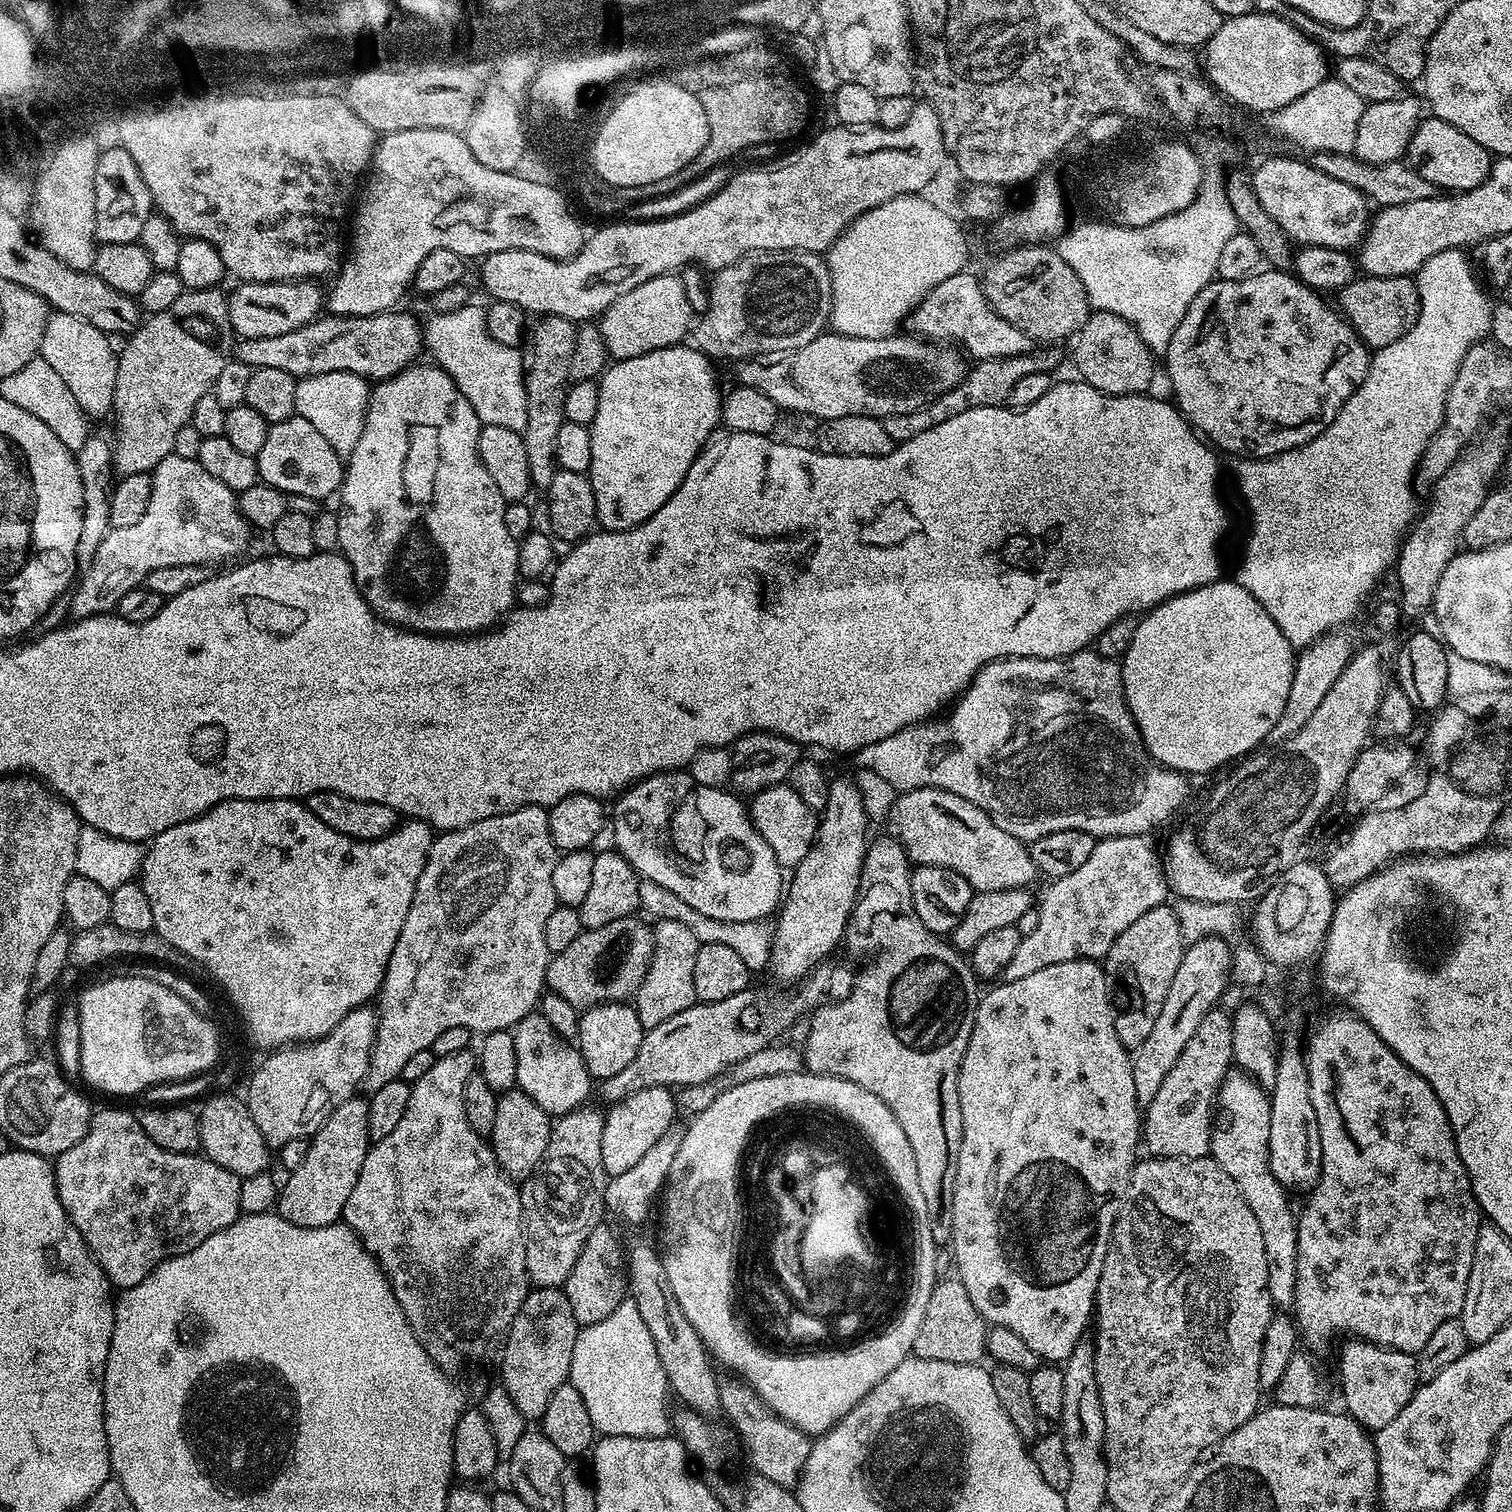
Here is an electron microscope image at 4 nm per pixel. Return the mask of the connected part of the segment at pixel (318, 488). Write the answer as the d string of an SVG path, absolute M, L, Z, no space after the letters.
M298 415L271 425L266 442L262 442L262 450L258 450L255 457L260 480L289 497L301 496L324 502L327 496L335 497L344 483L345 461L311 422Z

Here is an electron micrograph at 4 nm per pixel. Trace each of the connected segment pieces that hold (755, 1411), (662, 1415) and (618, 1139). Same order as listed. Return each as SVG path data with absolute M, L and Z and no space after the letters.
M726 1378L720 1380L720 1407L727 1423L730 1425L733 1433L744 1443L744 1452L748 1455L748 1460L752 1463L752 1468L756 1472L761 1472L765 1476L768 1484L777 1484L789 1490L795 1489L800 1483L800 1477L808 1461L808 1455L812 1449L812 1440L807 1432L802 1432L795 1428L788 1421L780 1419L771 1410L761 1402L760 1397L752 1391L751 1384L745 1384L743 1379Z
M626 1298L602 1322L585 1324L574 1342L574 1358L570 1358L569 1381L582 1394L593 1429L600 1436L626 1438L658 1438L670 1432L668 1379L658 1362L654 1338L638 1314L631 1298Z
M647 1088L607 1109L602 1130L602 1166L609 1177L626 1174L626 1170L636 1165L658 1138L673 1131L676 1100L672 1096L675 1095L671 1088Z

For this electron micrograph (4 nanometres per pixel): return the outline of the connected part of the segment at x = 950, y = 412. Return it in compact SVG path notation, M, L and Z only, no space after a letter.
M1044 346L1041 348L1044 348L1041 352L1033 350L1021 356L1007 356L973 363L965 371L964 380L958 382L958 386L954 386L954 390L946 390L946 394L934 398L934 402L930 402L924 408L914 410L910 414L894 414L883 417L886 434L890 434L890 438L897 442L918 438L918 434L926 434L926 430L938 426L938 422L946 422L950 418L954 418L954 414L966 414L966 410L974 410L982 406L1003 405L1007 401L1010 390L1014 390L1014 385L1021 378L1026 378L1026 374L1051 373L1052 368L1059 366L1060 352L1056 349L1059 347Z

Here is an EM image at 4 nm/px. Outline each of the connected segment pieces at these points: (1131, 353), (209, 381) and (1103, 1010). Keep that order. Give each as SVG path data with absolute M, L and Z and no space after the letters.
M1093 311L1088 321L1080 328L1074 337L1076 345L1072 348L1072 356L1076 359L1079 379L1085 384L1102 390L1107 396L1134 396L1149 391L1152 379L1156 376L1154 353L1148 349L1146 342L1138 334L1138 330L1126 318L1118 318L1118 314Z
M207 288L206 290L186 290L178 298L178 302L174 302L174 306L170 306L161 312L151 313L141 323L135 332L127 337L126 348L120 355L116 357L116 365L118 366L118 374L114 378L114 402L112 403L112 412L116 416L116 440L112 444L112 467L117 477L129 476L130 474L142 474L143 472L151 473L153 468L158 466L158 462L162 462L162 458L172 455L174 450L174 438L178 435L178 430L182 430L182 426L186 426L192 419L194 414L194 405L198 402L198 398L202 398L206 393L212 391L214 382L221 372L222 366L226 366L226 362L230 359L234 352L234 333L232 323L230 322L230 310L228 309L228 296L223 293L220 288Z
M1071 960L1070 962L1054 962L1050 966L1042 966L1042 970L1037 970L1034 974L1026 974L1026 978L1018 978L1014 982L1000 982L988 993L979 997L976 1006L976 1017L974 1018L974 1030L970 1034L970 1042L966 1046L966 1054L960 1063L960 1073L958 1074L958 1098L960 1099L960 1109L962 1110L962 1146L958 1150L958 1166L954 1174L954 1230L950 1241L950 1249L956 1255L955 1275L966 1286L966 1294L970 1294L970 1302L978 1306L978 1310L988 1321L989 1325L1001 1324L1006 1326L1006 1330L1014 1330L1034 1354L1040 1356L1044 1362L1063 1362L1070 1358L1074 1346L1085 1335L1084 1327L1089 1327L1094 1316L1094 1305L1096 1302L1096 1291L1098 1290L1098 1278L1102 1274L1102 1262L1106 1258L1108 1243L1114 1230L1116 1215L1120 1212L1120 1203L1126 1198L1126 1190L1130 1182L1132 1168L1136 1165L1138 1153L1136 1144L1142 1140L1142 1106L1134 1094L1134 1070L1132 1069L1132 1058L1129 1049L1122 1046L1118 1034L1114 1030L1115 1011L1112 1006L1112 997L1108 995L1108 983L1103 967L1095 960Z

